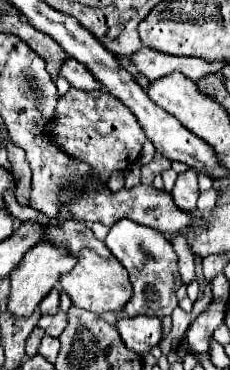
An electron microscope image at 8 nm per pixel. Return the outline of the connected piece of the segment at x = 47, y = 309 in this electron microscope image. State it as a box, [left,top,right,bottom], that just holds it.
[39,289,59,315]

